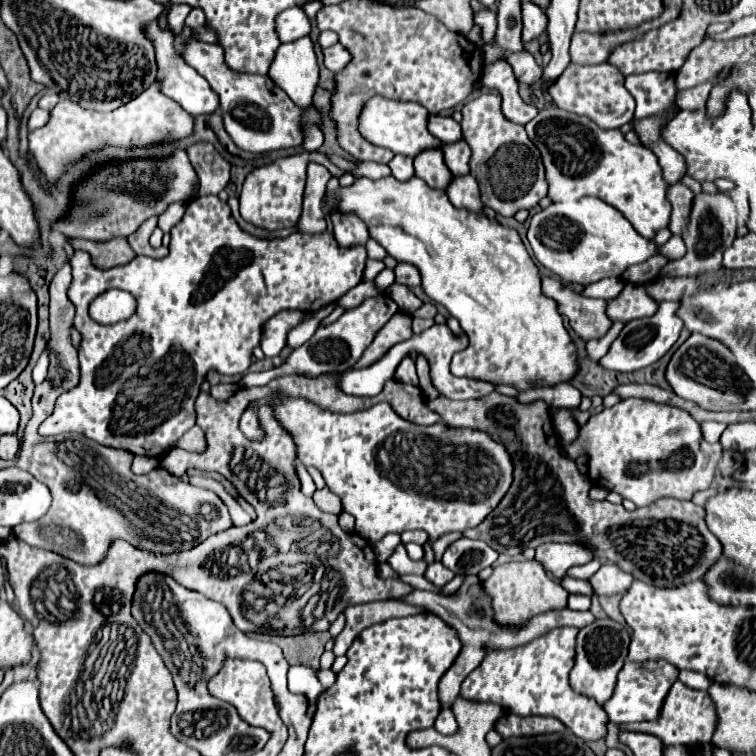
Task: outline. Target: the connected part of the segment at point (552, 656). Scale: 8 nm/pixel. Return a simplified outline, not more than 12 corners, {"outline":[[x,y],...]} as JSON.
{"outline":[[576,628],[488,652],[462,696],[554,716],[586,742],[604,708],[568,684]]}

